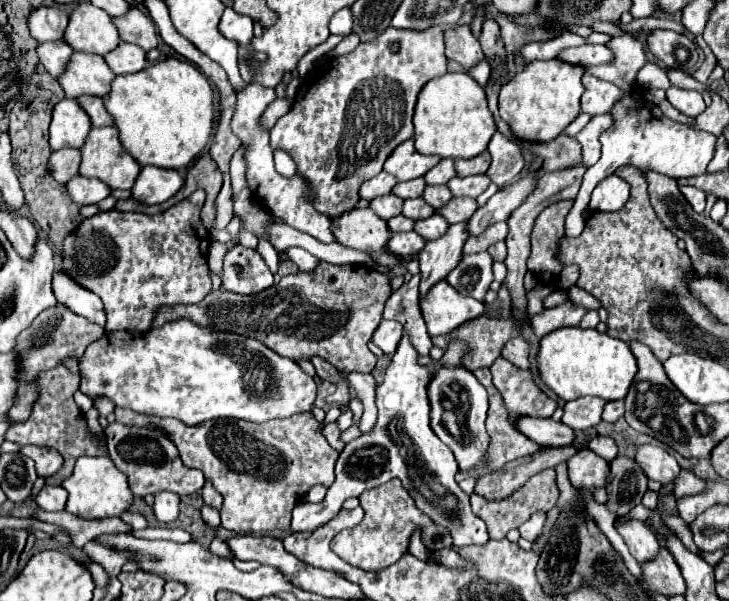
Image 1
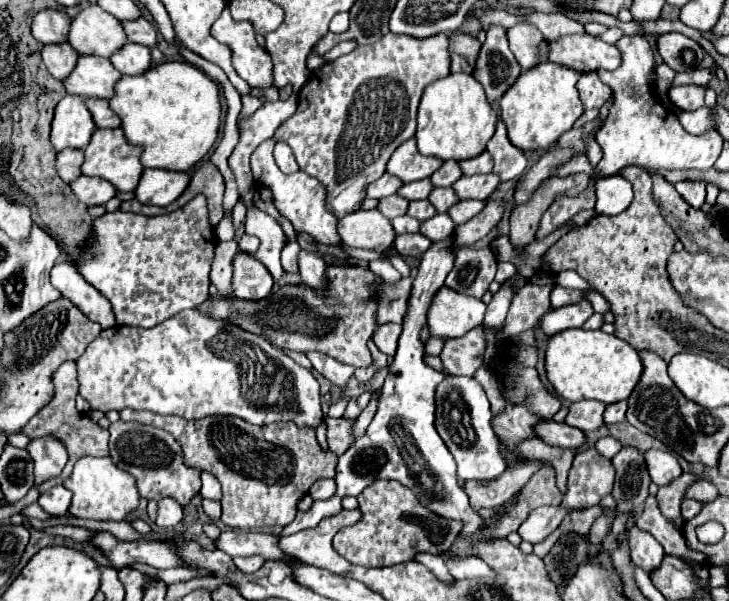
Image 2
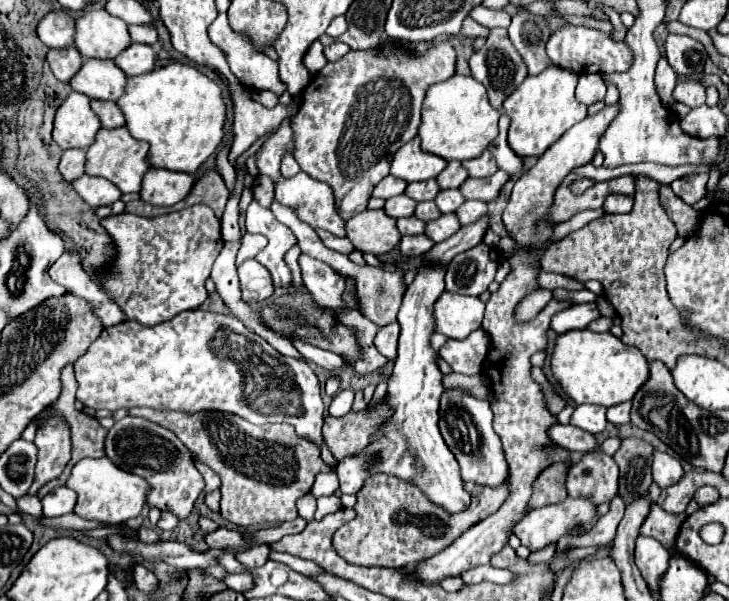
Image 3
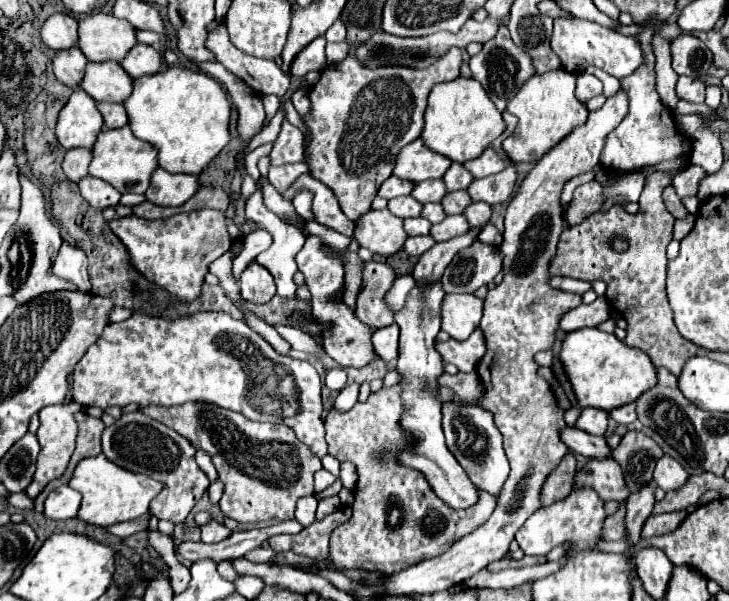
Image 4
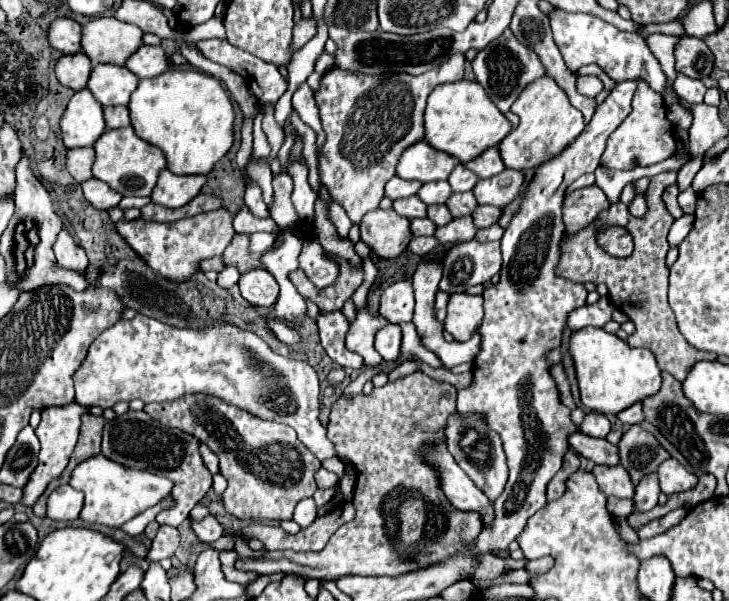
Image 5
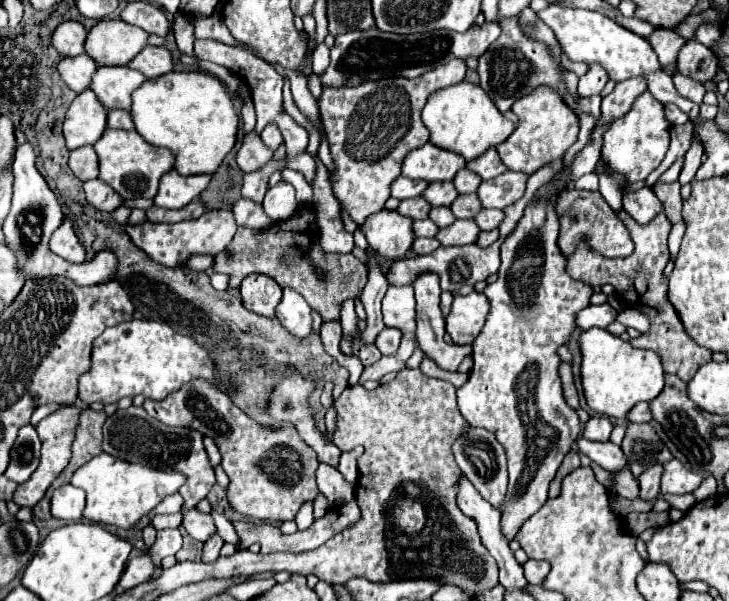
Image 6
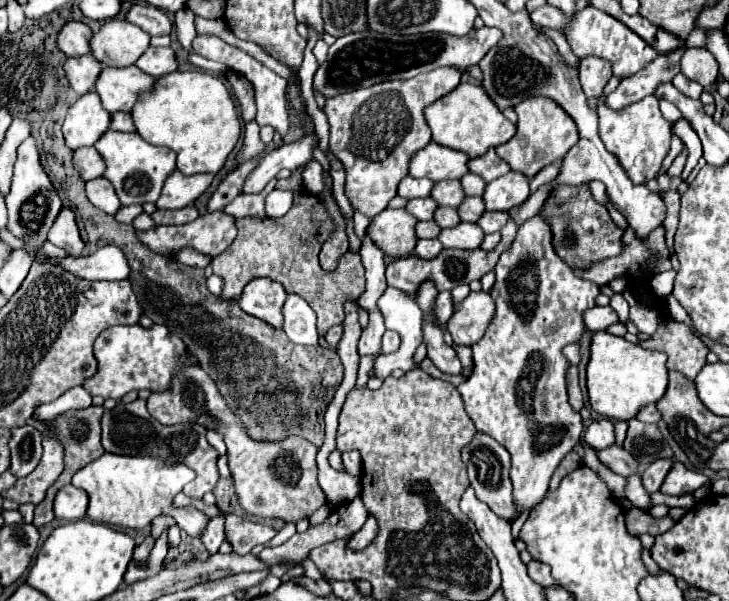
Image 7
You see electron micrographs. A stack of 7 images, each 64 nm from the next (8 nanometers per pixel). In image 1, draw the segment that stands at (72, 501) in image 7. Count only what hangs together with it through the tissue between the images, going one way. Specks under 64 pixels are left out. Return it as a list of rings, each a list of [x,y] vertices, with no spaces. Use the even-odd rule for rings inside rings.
[[[44,486],[36,496],[36,504],[42,510],[50,510],[50,512],[64,510],[66,500],[68,500],[68,492],[62,486]]]

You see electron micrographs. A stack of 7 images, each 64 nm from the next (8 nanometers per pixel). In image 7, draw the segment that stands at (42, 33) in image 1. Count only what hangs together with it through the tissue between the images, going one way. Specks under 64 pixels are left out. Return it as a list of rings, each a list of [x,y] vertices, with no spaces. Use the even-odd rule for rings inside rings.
[[[68,22],[58,36],[58,46],[66,56],[76,58],[90,54],[90,38],[92,30],[84,22]]]

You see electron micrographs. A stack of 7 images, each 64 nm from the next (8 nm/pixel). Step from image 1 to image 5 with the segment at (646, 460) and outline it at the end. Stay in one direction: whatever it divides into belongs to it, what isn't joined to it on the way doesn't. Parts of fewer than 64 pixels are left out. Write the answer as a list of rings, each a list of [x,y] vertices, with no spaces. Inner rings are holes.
[[[668,458],[658,466],[658,476],[660,476],[660,488],[666,496],[686,492],[698,484],[698,478],[674,458]]]

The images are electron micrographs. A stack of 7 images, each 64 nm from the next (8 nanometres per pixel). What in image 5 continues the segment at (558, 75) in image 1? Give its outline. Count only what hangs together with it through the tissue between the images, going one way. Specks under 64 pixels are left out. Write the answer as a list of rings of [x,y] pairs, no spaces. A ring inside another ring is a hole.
[[[550,76],[530,84],[510,110],[520,118],[520,124],[498,144],[498,150],[506,168],[514,170],[536,170],[544,160],[550,160],[550,156],[558,156],[586,126],[582,114]]]

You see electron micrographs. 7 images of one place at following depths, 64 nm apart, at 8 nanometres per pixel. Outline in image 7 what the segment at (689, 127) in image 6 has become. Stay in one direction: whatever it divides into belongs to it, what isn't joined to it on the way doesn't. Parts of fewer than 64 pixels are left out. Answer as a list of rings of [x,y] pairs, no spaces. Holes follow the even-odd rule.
[[[672,134],[670,150],[666,158],[663,160],[662,163],[663,165],[662,168],[660,169],[660,172],[658,172],[658,176],[662,174],[662,172],[668,170],[668,168],[671,166],[672,162],[674,161],[674,158],[678,156],[678,154],[683,150],[683,148],[684,148],[684,144],[682,144],[680,138],[678,138],[675,134]]]

